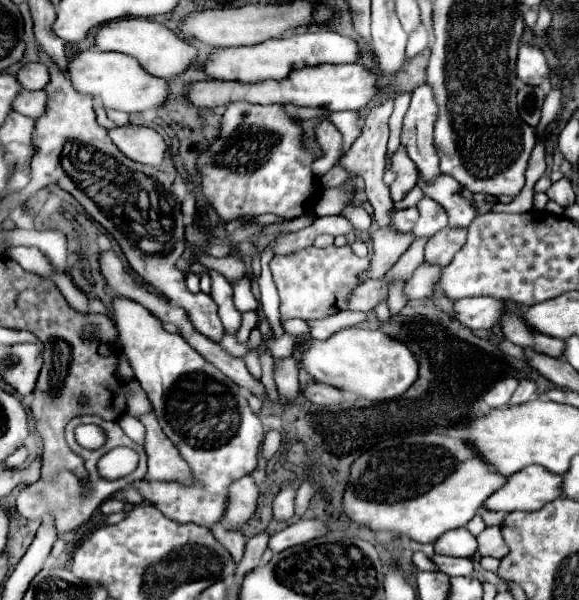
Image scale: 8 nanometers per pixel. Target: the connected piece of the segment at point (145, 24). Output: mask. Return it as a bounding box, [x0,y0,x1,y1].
[95,18,197,80]

